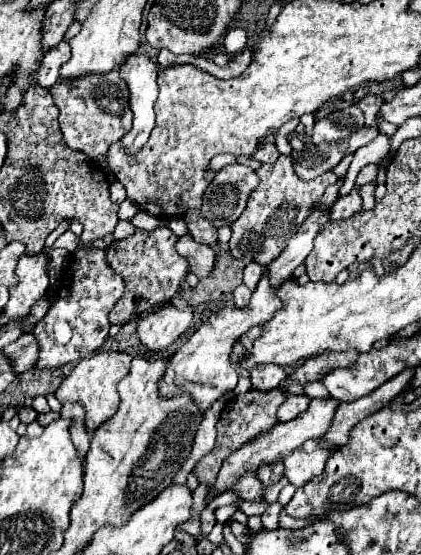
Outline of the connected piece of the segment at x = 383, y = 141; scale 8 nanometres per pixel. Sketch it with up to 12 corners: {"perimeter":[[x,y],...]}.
{"perimeter":[[379,133],[359,148],[339,190],[342,197],[355,186],[367,164],[379,163],[389,154],[391,138]]}

